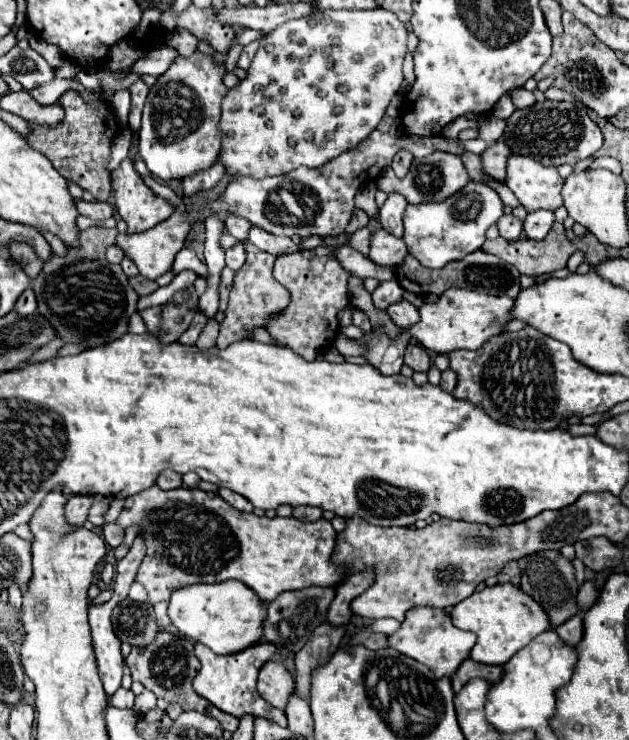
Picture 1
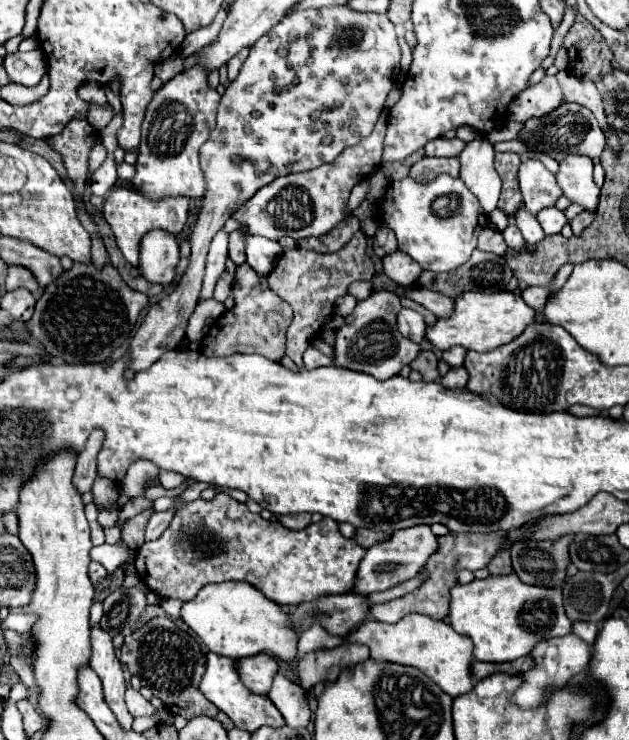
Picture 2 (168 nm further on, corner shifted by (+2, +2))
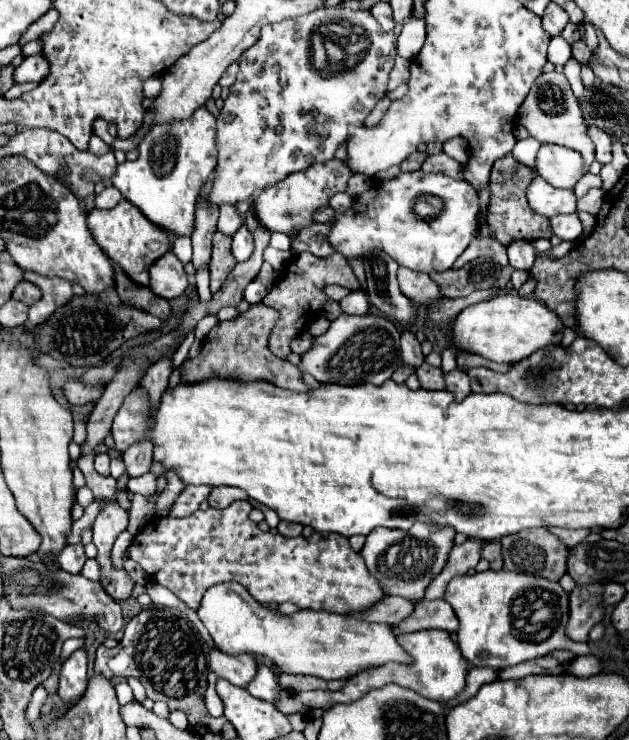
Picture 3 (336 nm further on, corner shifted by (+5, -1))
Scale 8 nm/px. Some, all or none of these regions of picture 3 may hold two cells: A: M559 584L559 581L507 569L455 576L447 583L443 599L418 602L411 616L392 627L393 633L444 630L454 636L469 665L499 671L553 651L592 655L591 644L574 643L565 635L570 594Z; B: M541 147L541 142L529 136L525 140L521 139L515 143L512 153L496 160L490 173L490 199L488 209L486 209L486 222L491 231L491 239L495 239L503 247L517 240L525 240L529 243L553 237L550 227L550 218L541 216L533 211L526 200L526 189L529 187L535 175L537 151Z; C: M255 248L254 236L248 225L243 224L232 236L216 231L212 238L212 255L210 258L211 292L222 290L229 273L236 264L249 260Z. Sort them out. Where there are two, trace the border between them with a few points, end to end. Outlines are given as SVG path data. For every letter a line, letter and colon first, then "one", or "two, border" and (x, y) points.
A: two, border (443, 598), (453, 610), (458, 620), (458, 628), (454, 636)
B: two, border (512, 153), (514, 157), (533, 169)
C: two, border (232, 236), (231, 253), (238, 262)

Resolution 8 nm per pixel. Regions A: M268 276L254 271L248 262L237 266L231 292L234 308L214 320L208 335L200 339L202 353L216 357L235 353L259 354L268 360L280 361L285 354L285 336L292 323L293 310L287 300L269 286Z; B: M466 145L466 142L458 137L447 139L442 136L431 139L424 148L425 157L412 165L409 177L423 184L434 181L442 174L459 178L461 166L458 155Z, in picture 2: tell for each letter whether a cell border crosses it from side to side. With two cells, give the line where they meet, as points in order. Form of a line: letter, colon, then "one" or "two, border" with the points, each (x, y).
A: one
B: two, border (425, 156), (441, 156), (457, 157)

